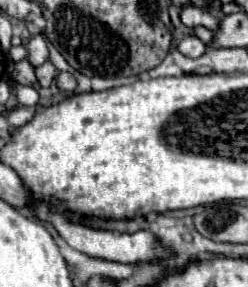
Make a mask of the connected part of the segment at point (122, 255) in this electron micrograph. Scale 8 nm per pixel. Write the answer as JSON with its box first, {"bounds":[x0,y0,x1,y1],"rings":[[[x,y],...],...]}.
{"bounds":[32,202,168,264],"rings":[[[36,202],[32,212],[40,218],[40,220],[50,220],[52,226],[58,230],[58,234],[78,252],[84,252],[92,258],[104,258],[104,260],[112,260],[112,262],[122,262],[122,264],[134,264],[134,262],[148,262],[148,260],[158,260],[162,256],[166,256],[168,252],[164,248],[160,248],[160,244],[154,240],[152,232],[140,230],[134,234],[120,234],[120,232],[104,232],[104,230],[92,230],[88,226],[82,224],[72,224],[68,222],[62,214],[54,214],[50,216],[50,208],[44,202]]]}

